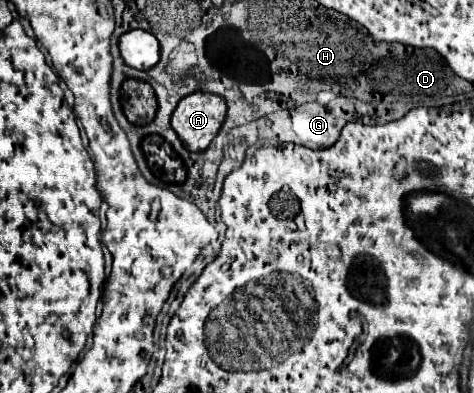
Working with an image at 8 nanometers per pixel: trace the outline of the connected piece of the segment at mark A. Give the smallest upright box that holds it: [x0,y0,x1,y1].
[171,91,225,151]

